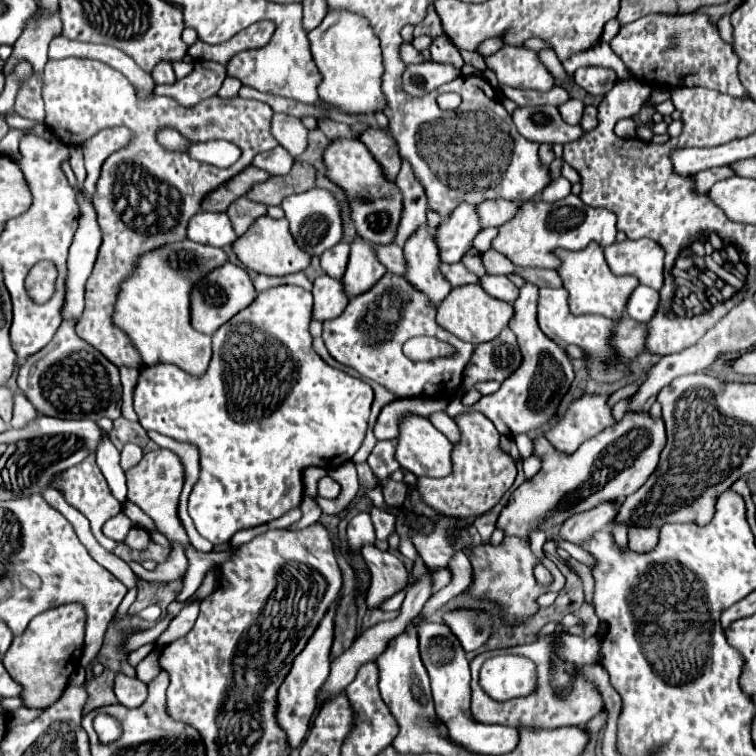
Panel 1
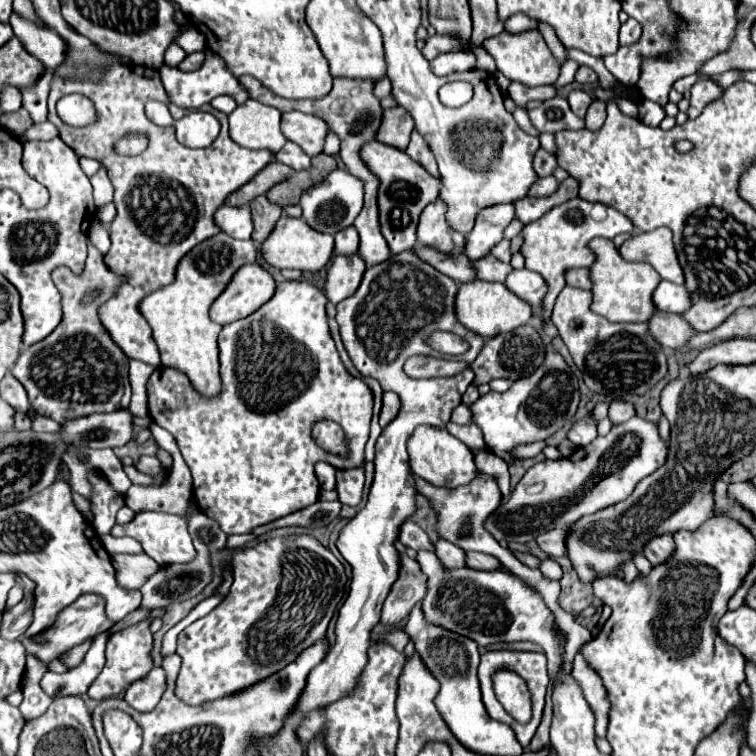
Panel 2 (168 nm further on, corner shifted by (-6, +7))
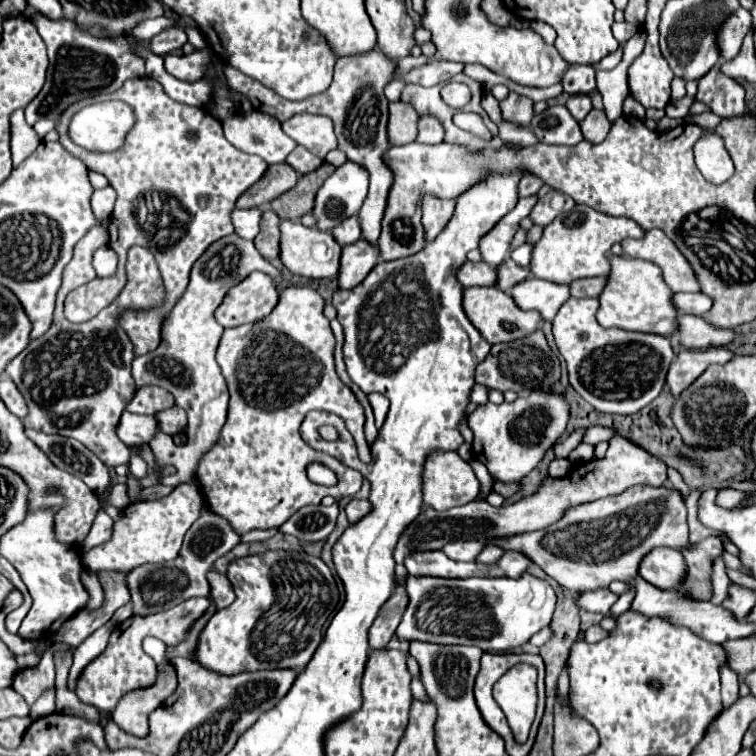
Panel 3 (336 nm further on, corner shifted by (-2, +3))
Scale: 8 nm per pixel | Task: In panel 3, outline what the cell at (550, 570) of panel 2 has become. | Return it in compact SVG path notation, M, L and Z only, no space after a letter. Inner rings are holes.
M523 574L517 580L511 578L463 578L463 580L445 580L445 578L413 578L405 582L409 604L403 612L403 620L397 628L397 638L411 642L431 642L431 644L467 644L477 646L483 652L507 652L515 646L525 644L533 634L545 628L552 620L557 597L553 588L531 574Z

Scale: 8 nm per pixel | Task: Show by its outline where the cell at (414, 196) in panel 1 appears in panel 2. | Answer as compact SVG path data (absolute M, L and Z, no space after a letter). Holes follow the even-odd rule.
M417 132L411 134L411 142L409 142L409 146L407 146L407 156L411 156L415 162L423 164L423 168L427 168L427 172L431 172L431 176L439 178L437 162L435 162L435 158L433 158L429 146L425 144L425 140L423 140Z

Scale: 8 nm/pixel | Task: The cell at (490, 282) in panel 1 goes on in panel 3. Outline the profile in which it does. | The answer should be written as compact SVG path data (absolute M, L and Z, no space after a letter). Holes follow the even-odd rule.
M527 278L511 290L515 304L523 310L537 310L545 320L553 320L557 310L571 298L567 284L541 278Z

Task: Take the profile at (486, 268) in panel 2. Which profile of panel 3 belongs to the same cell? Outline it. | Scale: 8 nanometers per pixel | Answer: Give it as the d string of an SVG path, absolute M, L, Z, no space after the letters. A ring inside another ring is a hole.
M511 258L505 260L505 264L501 264L499 268L499 282L497 288L503 288L503 292L511 292L511 288L523 280L527 280L531 276L529 268L523 268L519 264L515 264Z

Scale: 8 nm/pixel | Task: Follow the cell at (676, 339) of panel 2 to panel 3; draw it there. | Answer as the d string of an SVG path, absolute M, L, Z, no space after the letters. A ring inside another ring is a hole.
M679 316L679 332L677 338L683 346L693 350L705 350L711 346L727 346L735 340L733 330L715 328L713 324L707 324L701 316Z

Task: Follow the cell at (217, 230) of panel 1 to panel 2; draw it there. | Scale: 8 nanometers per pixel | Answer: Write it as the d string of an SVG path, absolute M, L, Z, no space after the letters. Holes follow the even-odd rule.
M221 206L215 212L215 224L221 232L239 238L239 240L249 240L253 232L251 224L251 210L249 206Z

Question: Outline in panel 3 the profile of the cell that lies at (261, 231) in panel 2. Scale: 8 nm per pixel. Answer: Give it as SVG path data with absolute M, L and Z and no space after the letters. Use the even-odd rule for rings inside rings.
M271 210L263 212L263 220L261 220L261 232L259 236L255 238L255 246L257 250L261 252L261 256L265 260L275 260L279 258L279 238L281 238L281 232L279 232L279 216Z

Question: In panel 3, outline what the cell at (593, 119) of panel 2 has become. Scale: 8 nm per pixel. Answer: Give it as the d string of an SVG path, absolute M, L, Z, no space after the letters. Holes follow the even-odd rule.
M593 108L593 110L579 122L579 126L581 126L581 132L583 132L583 136L585 136L587 142L599 144L599 142L603 142L603 140L607 138L607 132L609 132L609 128L611 128L611 122L607 120L607 116L605 116L603 110L595 110L595 108Z

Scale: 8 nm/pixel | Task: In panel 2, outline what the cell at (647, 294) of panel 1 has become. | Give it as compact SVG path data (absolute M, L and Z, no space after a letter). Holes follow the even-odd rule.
M661 280L653 292L653 304L657 310L679 314L691 306L691 298L689 298L689 292L685 290L685 286Z

